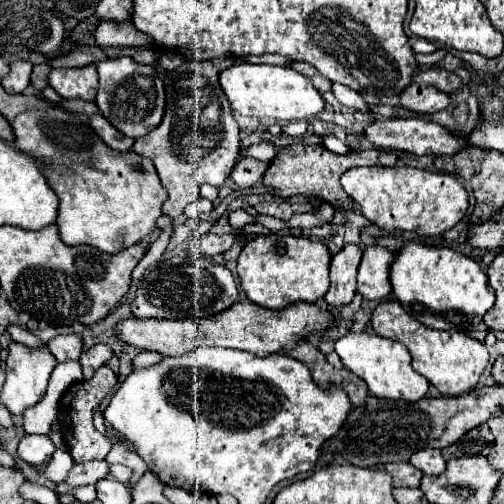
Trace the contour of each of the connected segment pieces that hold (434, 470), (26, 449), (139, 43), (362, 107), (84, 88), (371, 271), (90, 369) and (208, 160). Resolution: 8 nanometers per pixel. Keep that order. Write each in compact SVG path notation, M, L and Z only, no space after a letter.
M421 449L411 455L413 467L423 471L425 475L441 475L445 471L445 459L439 449Z
M25 433L19 441L17 447L17 457L29 465L41 467L43 463L49 461L49 457L53 455L55 445L49 439L49 435L29 435Z
M101 21L97 31L95 31L95 39L99 45L113 45L113 47L145 47L149 43L153 43L153 39L149 39L149 35L137 31L133 27L133 21Z
M333 83L331 89L333 89L333 95L337 97L337 101L341 101L343 105L353 107L353 109L357 109L357 111L361 111L361 113L367 113L367 111L369 111L365 99L363 99L359 93L355 93L353 89L349 89L349 87L341 85L341 83Z
M79 67L79 69L53 69L49 75L49 85L65 99L85 99L93 101L97 95L97 69Z
M371 245L363 251L363 259L357 273L357 293L365 299L381 301L389 297L389 263L393 261L393 253L385 247Z
M93 345L93 347L85 349L79 357L83 379L91 379L93 373L111 359L111 355L113 355L113 351L107 345Z
M213 57L207 61L189 61L171 71L165 79L167 107L163 121L133 145L135 153L149 157L155 163L161 183L169 193L163 203L163 213L171 219L177 219L189 203L199 199L199 187L203 183L223 185L241 153L239 127L219 85L219 73L233 63L235 59L231 57Z

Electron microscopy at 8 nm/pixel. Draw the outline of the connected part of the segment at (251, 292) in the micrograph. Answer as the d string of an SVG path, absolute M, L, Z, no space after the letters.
M271 233L245 243L239 255L237 273L249 301L269 309L283 309L297 301L315 303L321 299L329 289L329 263L331 253L325 243L307 237Z

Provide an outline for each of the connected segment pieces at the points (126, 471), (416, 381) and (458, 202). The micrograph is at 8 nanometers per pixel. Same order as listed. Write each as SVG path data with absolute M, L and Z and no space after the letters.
M111 465L111 475L121 483L129 483L129 479L133 477L133 469L125 465Z
M349 331L335 343L335 351L341 357L345 369L355 373L367 383L367 389L375 397L385 397L385 399L403 399L403 401L417 401L423 399L429 383L423 375L413 371L411 367L411 355L403 347L403 343L395 339L387 339L375 333L353 333Z
M351 167L343 173L341 185L367 219L387 231L411 231L419 237L445 233L463 219L469 207L467 191L455 177L417 167Z

